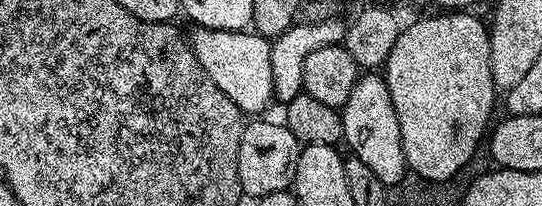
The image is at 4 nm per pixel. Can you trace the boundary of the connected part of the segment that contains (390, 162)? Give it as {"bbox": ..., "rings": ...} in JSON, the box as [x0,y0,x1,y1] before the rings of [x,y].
{"bbox":[340,75,407,186],"rings":[[[362,75],[340,113],[344,147],[349,147],[348,151],[370,168],[379,182],[386,186],[398,184],[407,174],[407,165],[403,138],[399,134],[399,118],[395,118],[395,106],[391,106],[391,94],[384,75]]]}

